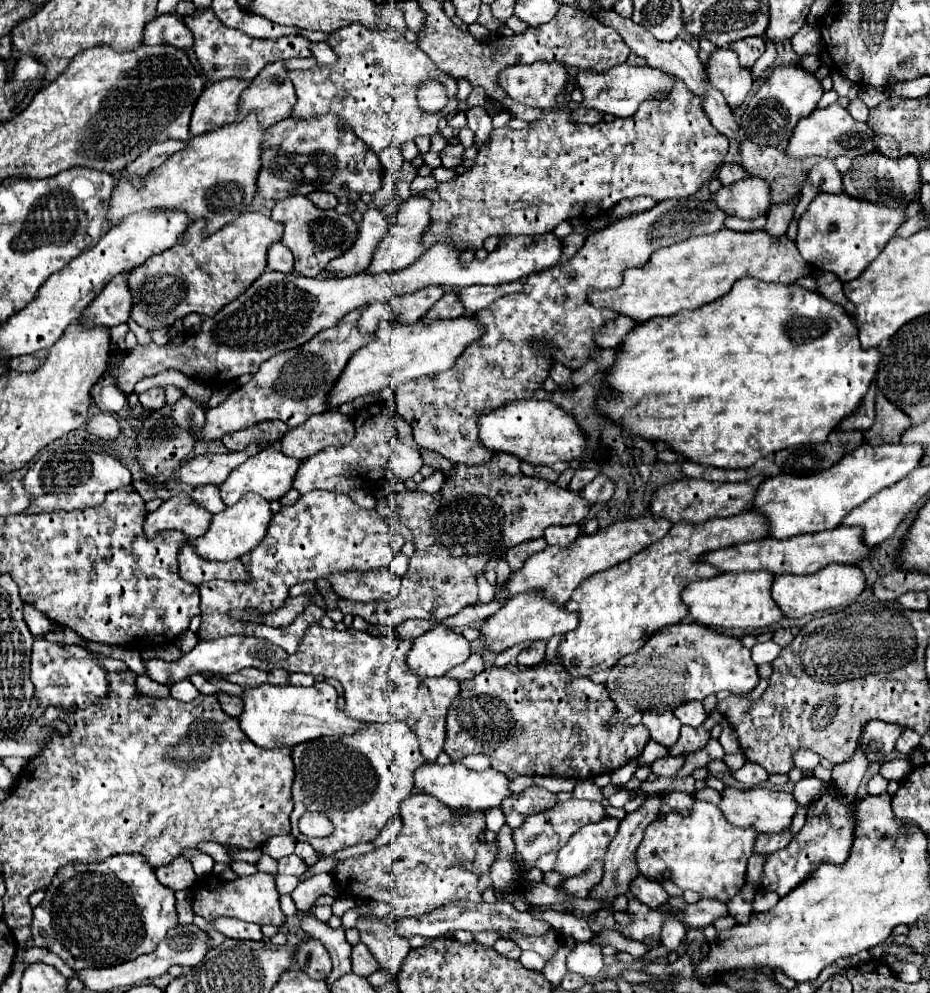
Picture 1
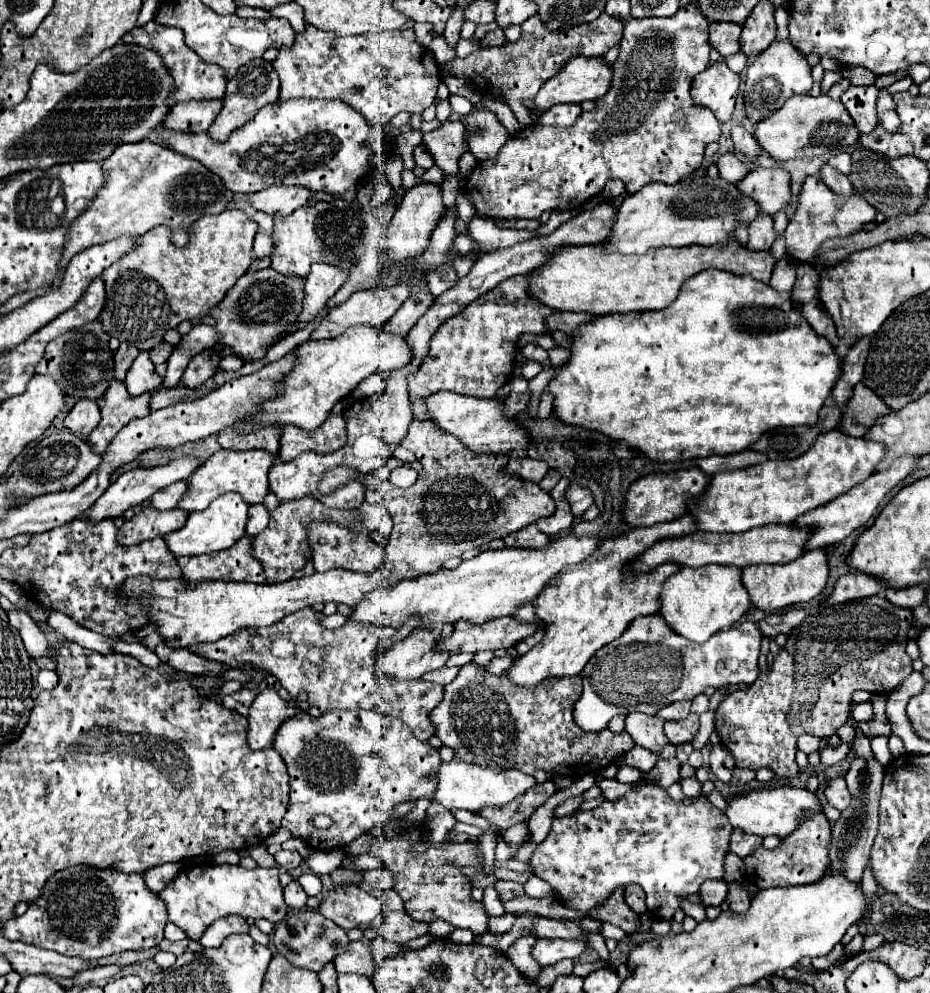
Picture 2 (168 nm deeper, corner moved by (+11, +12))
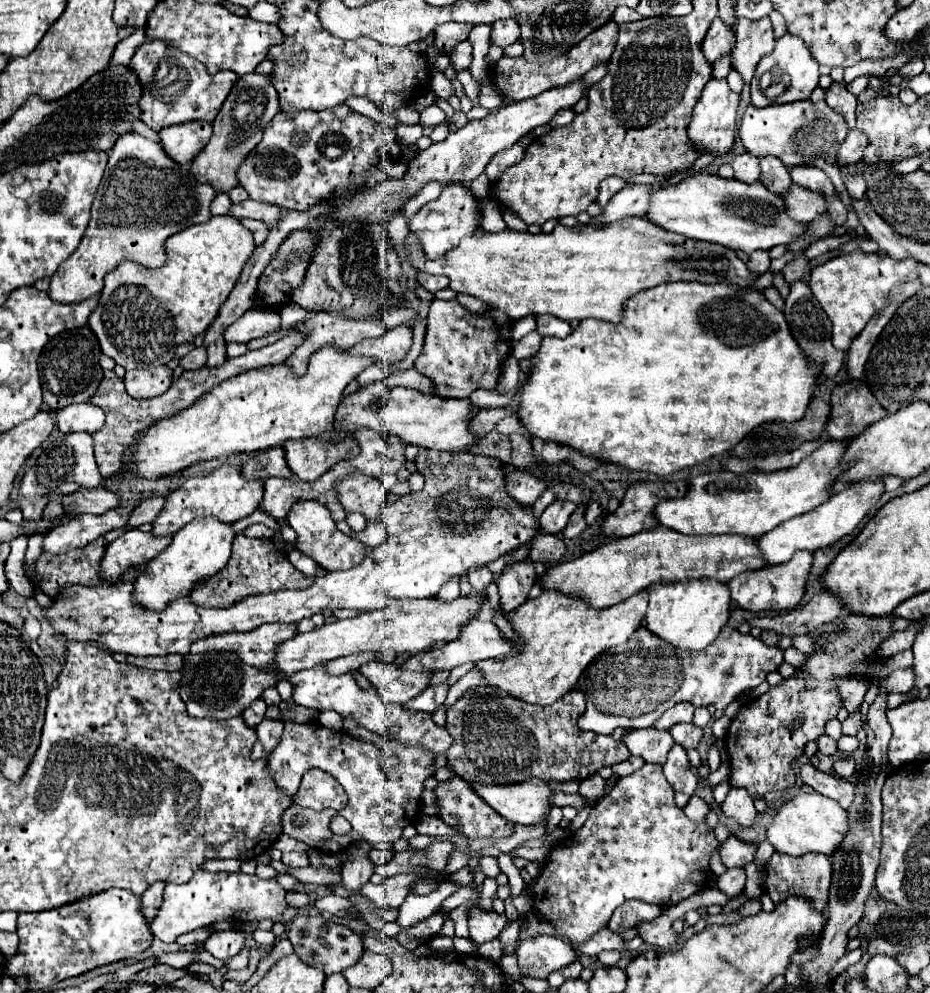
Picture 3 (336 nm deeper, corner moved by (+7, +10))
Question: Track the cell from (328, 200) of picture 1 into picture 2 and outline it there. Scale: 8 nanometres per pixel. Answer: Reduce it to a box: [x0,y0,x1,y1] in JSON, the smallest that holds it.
[249,186,311,216]

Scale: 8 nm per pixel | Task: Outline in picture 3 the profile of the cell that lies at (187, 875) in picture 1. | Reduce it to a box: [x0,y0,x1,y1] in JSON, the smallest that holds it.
[141,882,165,922]

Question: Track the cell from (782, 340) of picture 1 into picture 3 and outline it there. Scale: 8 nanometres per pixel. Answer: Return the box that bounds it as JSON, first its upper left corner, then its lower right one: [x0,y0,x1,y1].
[515,282,819,476]

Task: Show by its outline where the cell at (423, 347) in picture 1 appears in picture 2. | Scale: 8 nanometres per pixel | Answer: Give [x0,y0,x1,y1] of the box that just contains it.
[237,326,413,432]

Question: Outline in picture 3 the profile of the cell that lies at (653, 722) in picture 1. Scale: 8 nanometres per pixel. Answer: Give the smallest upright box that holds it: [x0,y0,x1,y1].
[623,728,673,764]

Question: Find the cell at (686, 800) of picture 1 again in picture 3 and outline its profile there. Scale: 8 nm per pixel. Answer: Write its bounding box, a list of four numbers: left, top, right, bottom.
[685,796,709,822]

